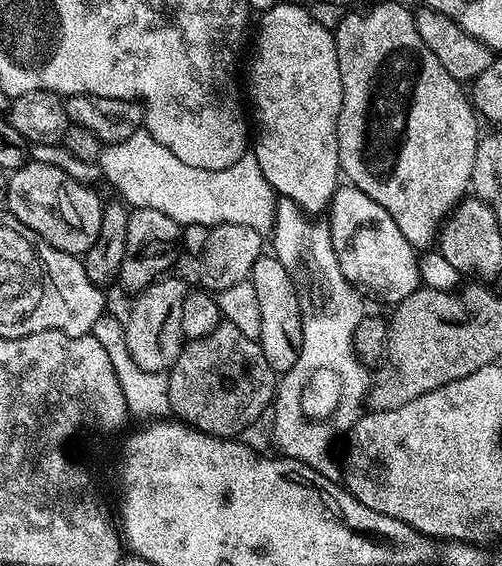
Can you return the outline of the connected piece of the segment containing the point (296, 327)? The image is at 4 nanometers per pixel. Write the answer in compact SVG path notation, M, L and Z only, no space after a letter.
M263 253L252 265L249 275L250 284L256 289L256 298L260 300L260 337L258 344L262 347L264 357L268 357L268 365L276 373L285 373L296 365L296 357L300 357L300 345L302 344L302 321L304 307L298 304L298 287L294 284L291 268L284 266L273 253Z

